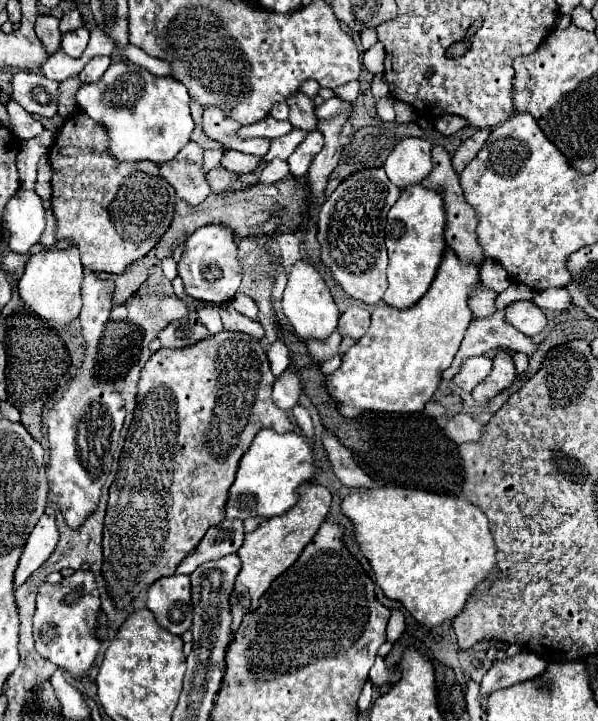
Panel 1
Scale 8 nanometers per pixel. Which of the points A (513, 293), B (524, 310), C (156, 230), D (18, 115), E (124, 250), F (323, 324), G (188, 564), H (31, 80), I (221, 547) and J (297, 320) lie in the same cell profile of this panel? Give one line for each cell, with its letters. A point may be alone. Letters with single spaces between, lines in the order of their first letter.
A
B
C E
D
F J
G I
H

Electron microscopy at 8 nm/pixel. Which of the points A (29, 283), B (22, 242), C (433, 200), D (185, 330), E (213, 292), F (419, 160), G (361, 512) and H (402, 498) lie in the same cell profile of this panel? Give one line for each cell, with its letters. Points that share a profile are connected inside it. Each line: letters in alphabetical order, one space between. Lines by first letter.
A
B
C
D
E
F
G H

